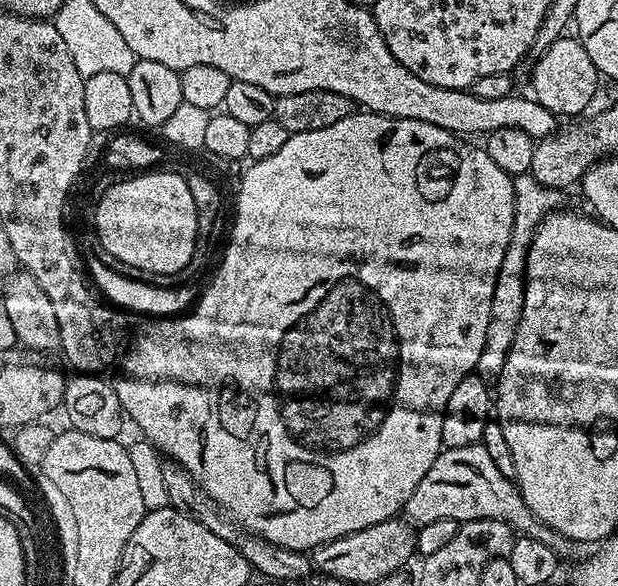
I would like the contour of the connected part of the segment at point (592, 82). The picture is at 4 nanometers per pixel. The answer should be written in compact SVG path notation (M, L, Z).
M565 34L535 58L537 60L532 68L531 95L537 102L546 106L546 110L550 110L558 118L564 116L576 118L587 113L589 111L587 108L591 106L592 99L596 96L596 87L602 83L602 77L596 71L594 62L590 62L590 54L586 54L579 39Z

